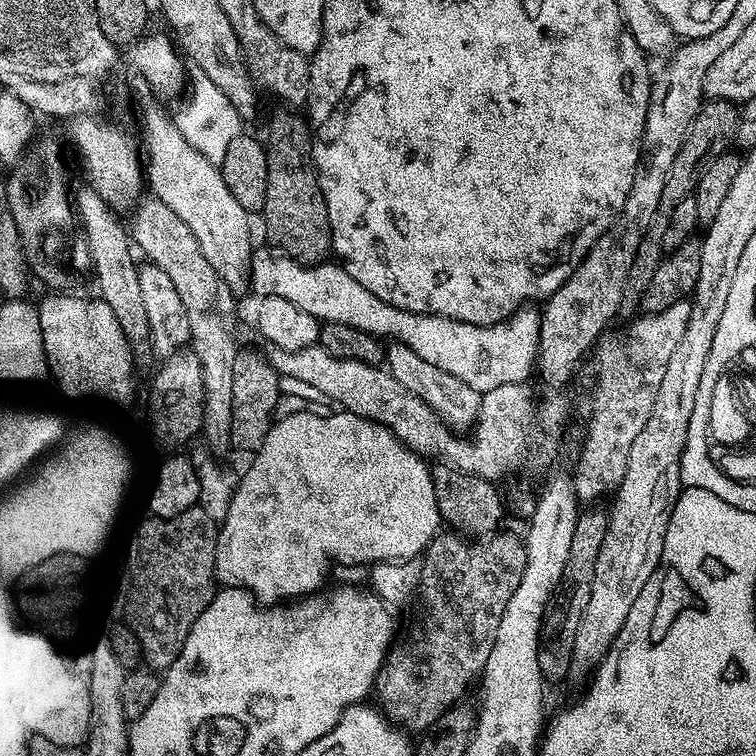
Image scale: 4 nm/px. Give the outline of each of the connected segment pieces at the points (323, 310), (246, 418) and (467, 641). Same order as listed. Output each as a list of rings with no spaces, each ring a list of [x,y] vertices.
[[[257,247],[253,251],[252,266],[249,270],[250,288],[258,294],[257,297],[284,298],[321,323],[354,326],[355,329],[370,333],[374,337],[385,338],[386,336],[388,338],[385,339],[403,343],[426,362],[431,362],[439,369],[453,374],[481,394],[494,390],[495,387],[525,383],[531,372],[533,375],[535,371],[537,351],[540,348],[541,318],[541,313],[537,309],[536,311],[530,310],[531,308],[520,309],[505,324],[491,324],[489,327],[478,327],[473,323],[462,323],[445,316],[422,315],[382,302],[339,263],[321,262],[315,265],[302,265],[277,249],[263,247]]]
[[[240,350],[234,358],[233,380],[233,424],[231,443],[247,454],[254,454],[266,442],[266,434],[274,423],[274,413],[279,409],[282,399],[280,392],[282,377],[268,360],[267,355],[260,352]]]
[[[448,530],[448,533],[445,531],[435,536],[428,545],[422,560],[424,568],[419,576],[418,597],[424,603],[420,629],[385,659],[378,677],[379,703],[393,725],[409,733],[423,733],[431,729],[444,714],[467,697],[464,695],[468,687],[483,677],[490,650],[494,650],[494,638],[498,638],[502,614],[506,614],[506,602],[510,602],[514,590],[518,590],[518,582],[522,582],[522,574],[526,570],[527,556],[523,539],[504,531],[483,538],[469,538]]]

